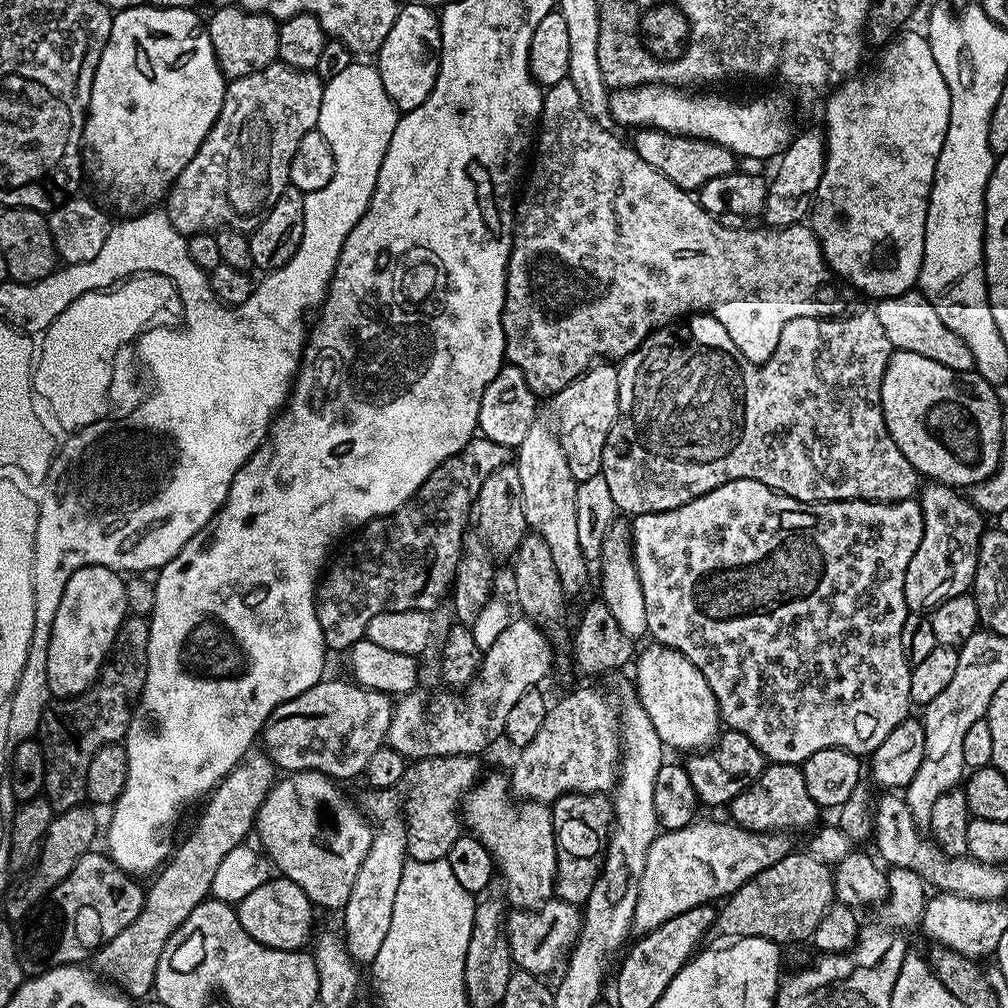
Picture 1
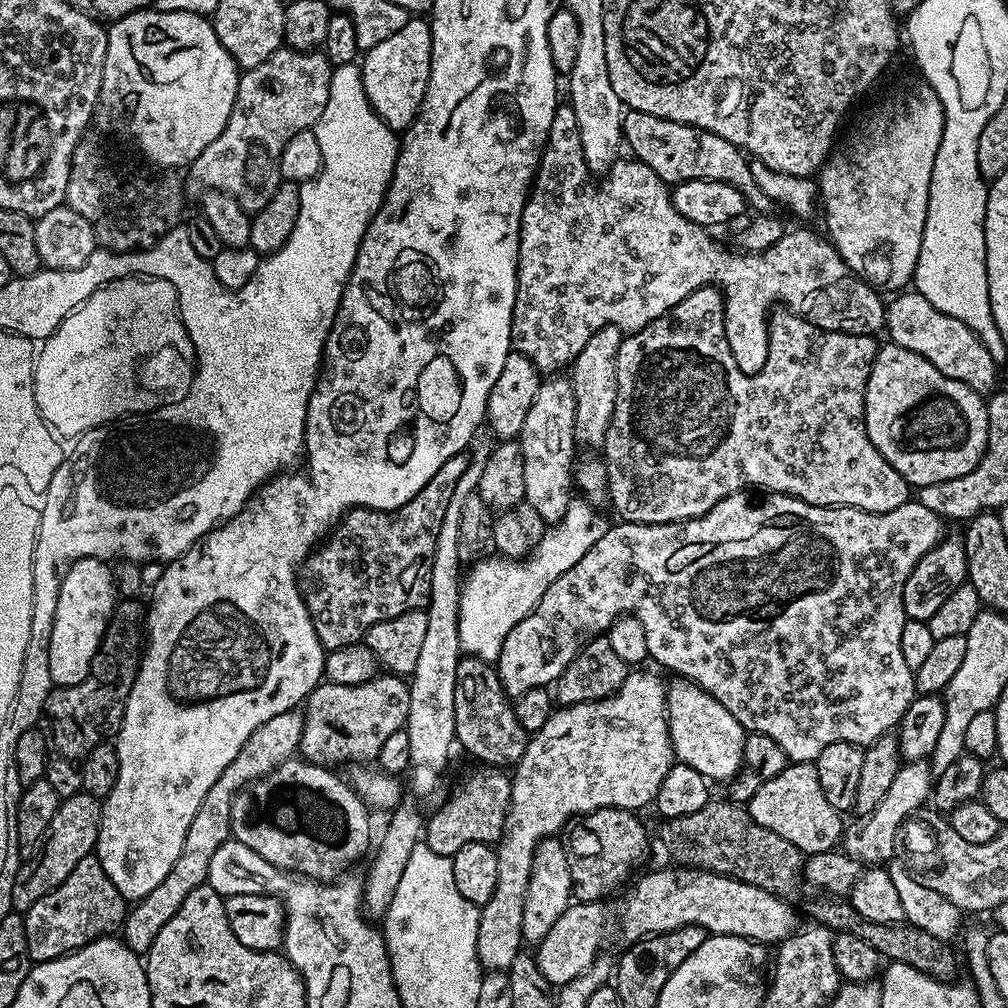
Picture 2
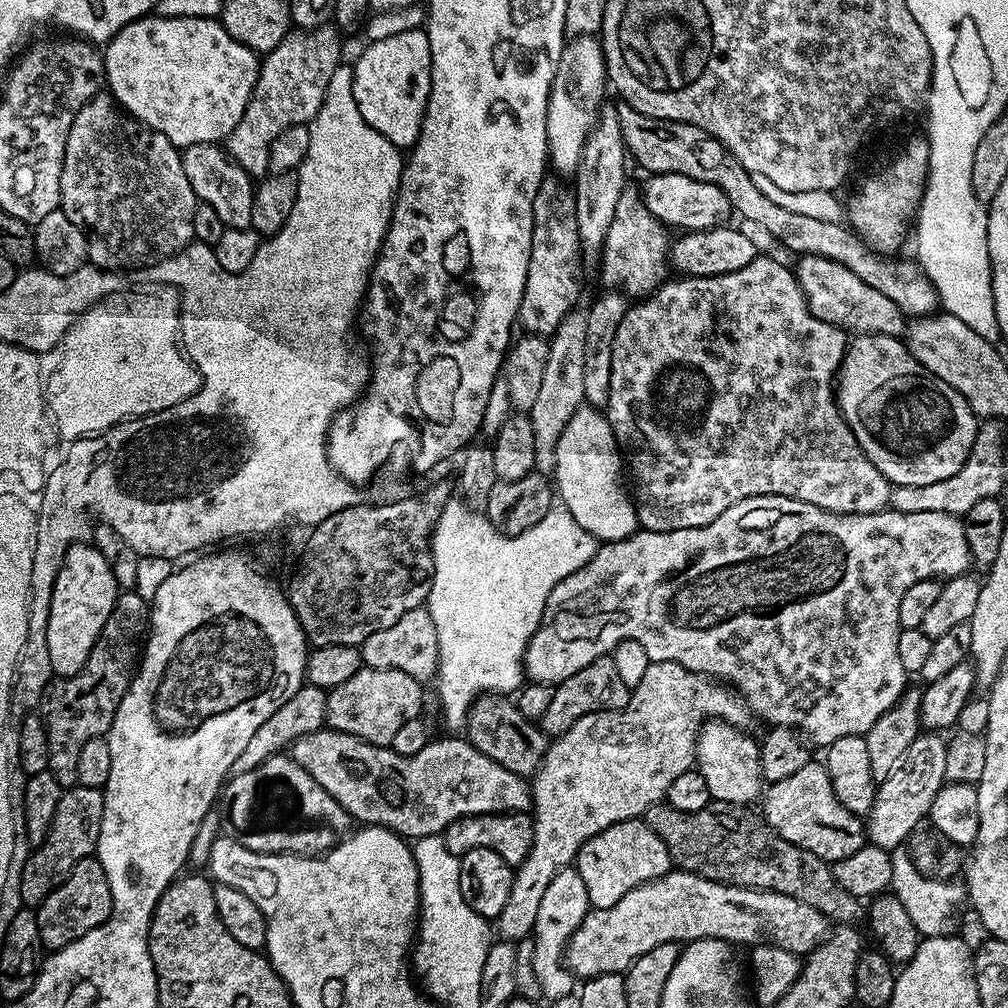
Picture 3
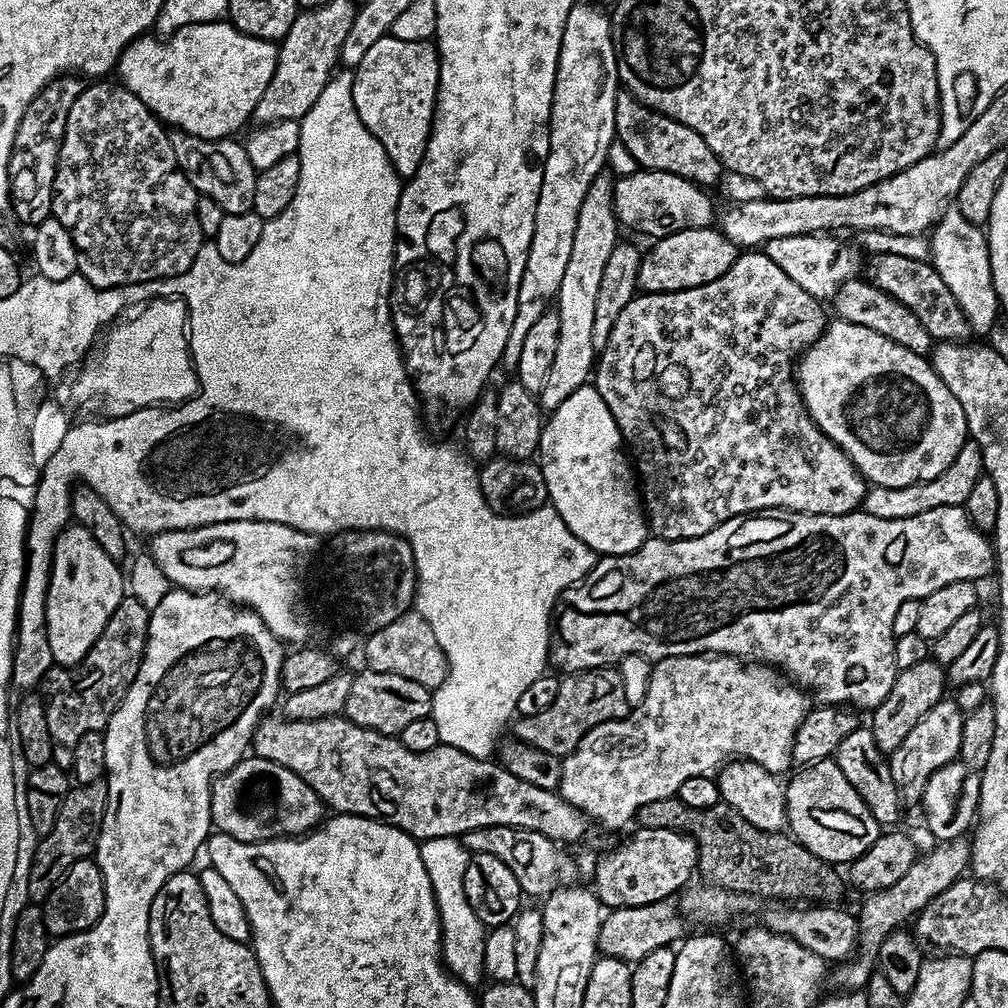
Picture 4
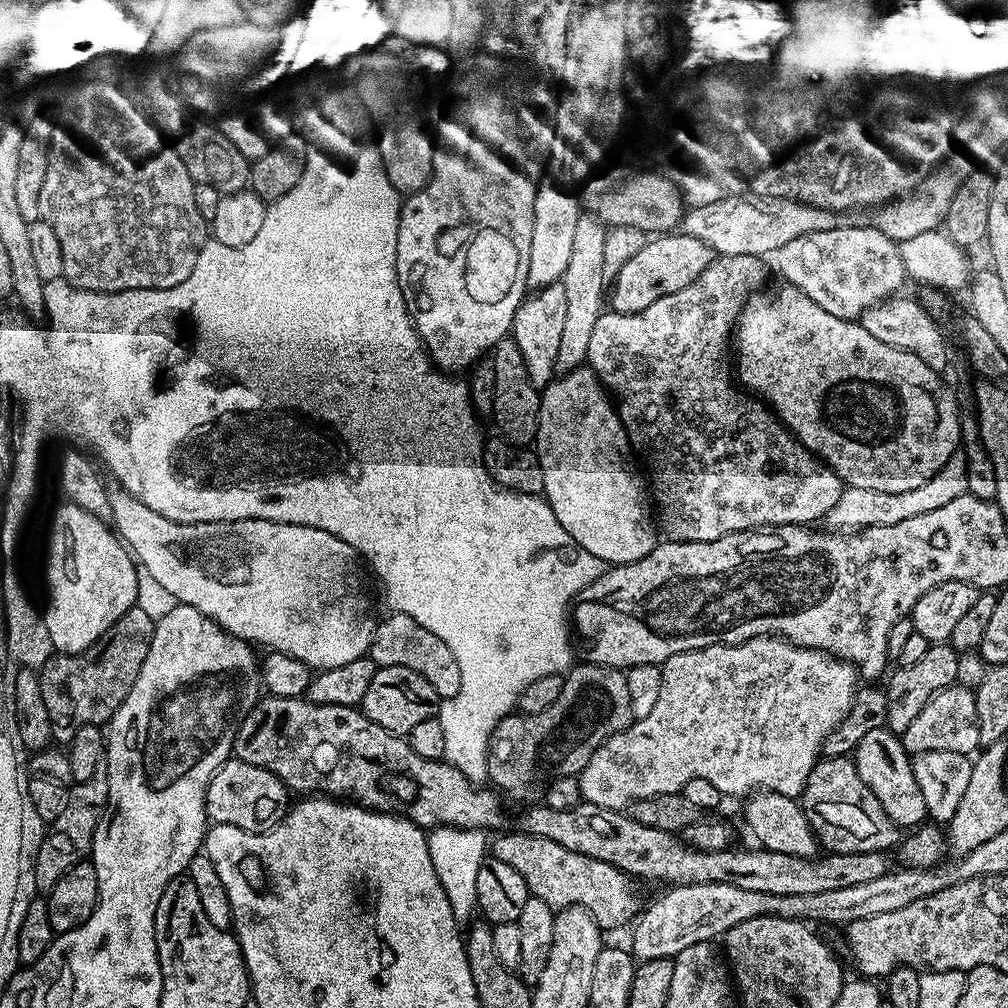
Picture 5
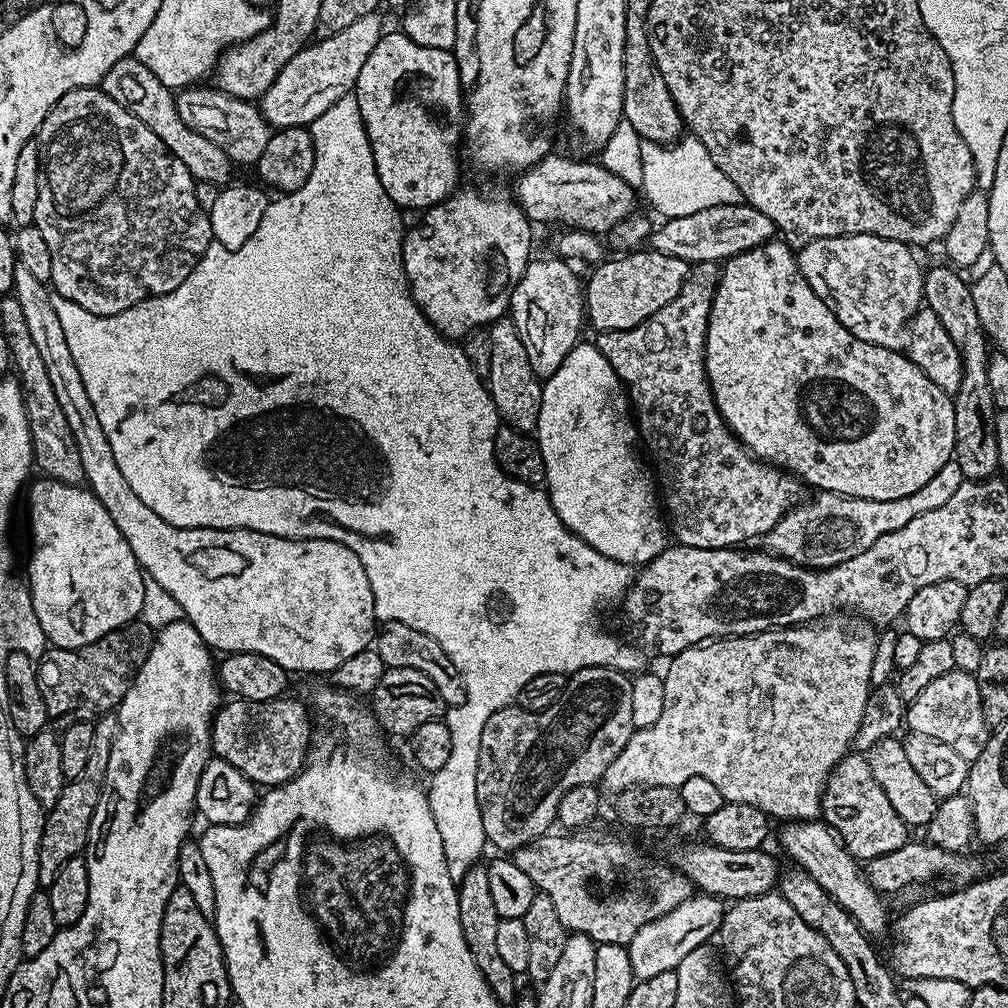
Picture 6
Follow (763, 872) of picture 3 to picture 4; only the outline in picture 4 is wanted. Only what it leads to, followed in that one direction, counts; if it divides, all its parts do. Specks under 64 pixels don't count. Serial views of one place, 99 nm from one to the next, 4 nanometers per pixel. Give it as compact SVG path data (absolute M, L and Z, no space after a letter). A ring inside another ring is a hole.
M679 795L654 798L654 802L646 802L646 806L636 812L635 823L650 830L685 832L698 846L699 879L713 888L743 892L749 898L778 896L786 902L836 902L846 889L845 877L841 873L839 876L833 865L810 854L810 850L791 835L758 830L758 826L750 826L736 808L723 802L709 808L695 808L686 806Z

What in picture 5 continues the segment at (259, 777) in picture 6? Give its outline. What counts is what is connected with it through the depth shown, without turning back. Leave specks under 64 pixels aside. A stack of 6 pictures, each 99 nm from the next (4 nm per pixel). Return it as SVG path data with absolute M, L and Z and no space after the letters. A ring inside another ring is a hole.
M265 695L236 725L232 751L235 759L270 770L270 774L279 778L293 793L347 798L361 808L391 812L405 820L413 820L425 830L435 830L441 826L489 830L498 827L504 816L500 809L501 797L491 787L471 784L445 759L431 760L414 754L405 737L382 730L382 726L378 726L378 722L370 722L359 707L318 706L299 696L282 698Z

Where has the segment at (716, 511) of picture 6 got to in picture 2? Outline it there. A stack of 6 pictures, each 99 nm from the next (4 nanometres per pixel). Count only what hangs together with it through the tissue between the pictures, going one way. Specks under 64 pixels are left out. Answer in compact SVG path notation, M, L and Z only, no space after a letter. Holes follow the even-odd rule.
M715 286L694 290L678 306L665 316L654 318L642 330L625 335L620 341L618 358L616 359L616 377L618 378L618 398L614 406L612 421L604 439L602 459L608 475L607 499L612 500L621 521L629 524L677 524L679 520L692 520L696 516L706 514L722 498L747 489L751 486L765 493L781 492L784 496L793 496L807 504L823 508L857 508L867 512L889 512L898 510L898 506L909 503L910 485L870 440L870 434L864 425L864 395L870 378L872 363L878 351L876 336L859 336L845 332L831 332L814 326L802 319L795 312L776 310L771 313L768 322L768 357L766 366L757 376L747 376L738 370L736 358L726 342L726 326L724 325L724 293Z

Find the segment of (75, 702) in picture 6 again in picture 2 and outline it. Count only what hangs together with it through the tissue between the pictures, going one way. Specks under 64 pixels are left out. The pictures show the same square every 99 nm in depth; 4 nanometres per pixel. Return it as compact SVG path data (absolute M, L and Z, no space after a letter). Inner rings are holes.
M136 598L117 599L86 678L74 686L53 687L44 703L42 731L46 738L46 766L43 779L48 780L62 798L81 791L82 766L90 750L107 741L124 723L126 702L140 669L142 645L146 640L146 608L140 602Z

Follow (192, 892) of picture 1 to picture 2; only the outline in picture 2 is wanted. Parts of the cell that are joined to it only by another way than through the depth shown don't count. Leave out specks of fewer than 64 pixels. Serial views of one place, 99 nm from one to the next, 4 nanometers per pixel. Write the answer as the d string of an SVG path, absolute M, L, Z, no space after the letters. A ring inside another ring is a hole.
M294 707L282 714L274 714L274 718L262 722L254 730L254 734L246 738L242 750L234 754L234 762L230 762L230 766L222 770L218 782L214 782L206 798L202 798L202 806L198 806L198 814L194 814L194 822L190 822L190 830L186 830L186 842L182 842L182 854L178 854L178 862L174 862L170 874L166 874L166 878L162 878L162 882L158 882L158 886L154 886L150 894L135 901L125 915L122 939L133 952L147 953L158 930L162 930L162 926L166 926L166 922L170 922L170 918L178 914L178 906L182 906L186 894L206 883L210 858L214 858L218 846L222 846L230 838L232 803L237 792L245 784L270 774L270 770L282 766L282 762L293 759L299 753L303 730L304 713L299 707Z

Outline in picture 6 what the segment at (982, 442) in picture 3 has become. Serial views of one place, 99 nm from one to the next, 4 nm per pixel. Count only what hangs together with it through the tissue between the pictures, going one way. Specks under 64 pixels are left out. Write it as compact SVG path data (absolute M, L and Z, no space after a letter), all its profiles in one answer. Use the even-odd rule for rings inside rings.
M948 460L926 486L914 490L914 494L906 494L906 498L890 498L889 500L871 500L870 498L854 498L840 496L836 492L820 492L812 501L801 502L772 527L772 531L763 537L765 549L771 550L784 560L791 560L804 568L833 568L858 554L862 550L870 550L882 534L890 534L894 530L902 530L906 522L914 522L922 514L930 514L930 510L938 510L965 482L962 470L958 470L956 460Z

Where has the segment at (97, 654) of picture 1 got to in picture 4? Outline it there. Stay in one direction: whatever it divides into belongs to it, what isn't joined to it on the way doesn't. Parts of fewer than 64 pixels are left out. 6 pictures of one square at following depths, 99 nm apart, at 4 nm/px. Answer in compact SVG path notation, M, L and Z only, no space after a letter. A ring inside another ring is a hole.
M81 524L62 528L54 542L52 569L46 594L46 638L50 638L50 654L56 666L78 663L98 642L110 614L118 610L126 595L126 576L121 565L94 542L94 534Z

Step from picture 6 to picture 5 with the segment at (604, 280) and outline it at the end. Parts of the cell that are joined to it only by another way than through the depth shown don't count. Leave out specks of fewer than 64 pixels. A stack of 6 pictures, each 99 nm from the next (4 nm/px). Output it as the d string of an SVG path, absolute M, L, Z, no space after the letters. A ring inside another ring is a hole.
M660 234L649 239L648 243L622 266L616 279L610 284L610 308L622 314L638 314L638 310L646 310L658 298L666 298L666 294L678 294L685 286L690 286L698 274L702 274L714 259L710 246L698 242L698 238L690 238L683 234Z

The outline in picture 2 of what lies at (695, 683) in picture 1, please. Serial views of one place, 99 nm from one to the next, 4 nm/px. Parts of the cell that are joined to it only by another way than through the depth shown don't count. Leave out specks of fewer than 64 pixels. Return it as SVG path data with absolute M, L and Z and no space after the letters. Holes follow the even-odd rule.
M676 678L673 681L673 684L667 685L666 691L668 693L668 733L672 739L675 759L686 766L694 766L694 770L698 770L698 774L707 776L709 781L731 781L744 757L746 733L743 726L738 722L738 718L734 718L734 714L730 714L730 710L726 710L726 706L722 706L722 702L715 700L706 689L699 688L691 680L683 678Z

